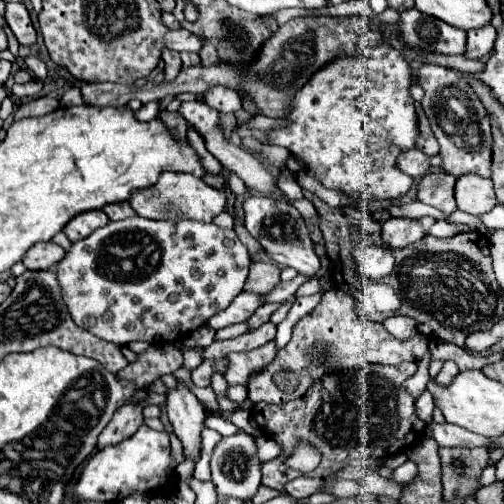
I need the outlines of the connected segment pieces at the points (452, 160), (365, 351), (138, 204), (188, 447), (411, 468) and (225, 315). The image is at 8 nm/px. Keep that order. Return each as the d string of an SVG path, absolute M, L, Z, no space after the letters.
M424 64L418 70L418 84L426 92L422 98L422 108L440 144L442 168L454 176L478 174L482 178L490 178L490 162L492 162L490 120L484 106L480 104L480 100L476 100L476 94L470 90L468 82L462 80L452 70L434 64Z
M332 288L324 294L322 302L310 312L306 314L304 318L300 318L294 328L292 328L292 348L286 346L282 348L274 362L268 364L266 368L262 368L262 372L252 378L248 382L248 400L252 402L268 402L268 404L280 404L280 402L288 402L288 400L294 400L294 398L300 398L314 380L318 380L322 374L330 372L330 370L342 370L342 368L358 368L358 366L366 366L366 364L372 364L372 362L378 362L378 364L400 364L400 362L418 362L426 352L428 352L428 338L424 336L412 336L408 340L398 340L394 338L380 322L368 322L364 318L360 318L356 314L356 298L350 294L350 292L344 292L344 290L338 290L338 288Z
M184 172L160 174L158 182L146 190L134 190L130 204L138 216L150 220L198 220L212 222L226 208L226 192L208 186L202 178Z
M182 380L177 382L177 388L166 392L168 418L174 426L174 434L184 444L184 454L198 458L200 456L200 430L206 418L204 406Z
M408 460L408 462L404 462L402 466L398 466L396 470L394 470L394 480L398 482L398 484L406 484L406 482L410 482L410 480L414 480L414 476L416 476L416 464L412 462L412 460Z
M240 292L226 310L222 310L222 312L214 314L214 318L206 320L206 326L220 330L220 328L226 328L236 322L246 322L260 304L262 304L262 296L250 294L250 292Z

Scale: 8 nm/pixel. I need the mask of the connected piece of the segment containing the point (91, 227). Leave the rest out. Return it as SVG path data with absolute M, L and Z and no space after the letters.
M88 210L88 212L82 212L78 216L74 216L66 228L64 228L64 234L72 240L72 242L78 242L82 238L86 238L90 232L94 232L96 228L102 228L110 222L110 218L102 212L102 210Z

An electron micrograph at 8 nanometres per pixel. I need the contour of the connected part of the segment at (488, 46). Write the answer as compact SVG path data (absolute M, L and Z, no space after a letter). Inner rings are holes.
M484 26L484 30L470 30L466 40L466 58L484 58L494 48L496 30L492 26Z

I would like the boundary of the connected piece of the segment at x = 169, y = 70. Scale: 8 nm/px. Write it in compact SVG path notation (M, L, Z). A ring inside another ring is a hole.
M166 48L166 50L162 52L162 60L164 60L164 64L166 64L166 80L164 80L164 82L174 80L174 78L178 76L178 72L180 72L180 64L182 64L180 54L178 54L178 52L172 52L172 50Z

